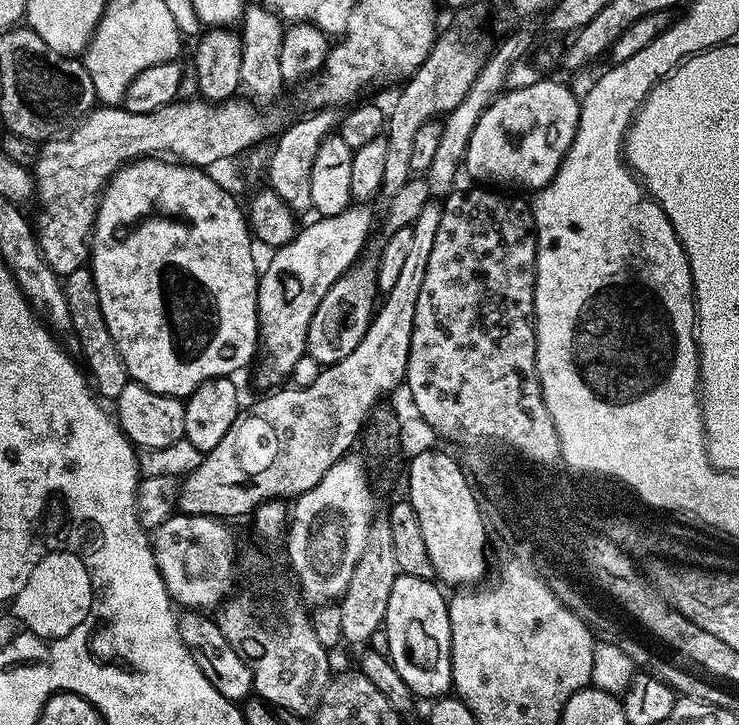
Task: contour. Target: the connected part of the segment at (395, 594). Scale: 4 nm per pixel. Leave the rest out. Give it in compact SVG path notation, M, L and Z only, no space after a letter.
M400 573L396 576L394 587L390 590L389 605L383 629L388 634L390 643L389 659L402 680L410 687L415 697L432 696L443 698L453 691L452 686L452 630L448 600L440 593L441 585L432 580L423 580L413 575Z

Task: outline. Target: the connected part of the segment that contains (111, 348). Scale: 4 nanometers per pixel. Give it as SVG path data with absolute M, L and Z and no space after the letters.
M87 267L74 270L69 276L63 277L62 283L66 294L66 306L70 306L70 322L72 323L70 332L71 335L76 335L76 340L80 343L80 352L84 355L83 363L86 365L87 375L90 377L95 391L105 401L115 402L122 394L122 390L126 390L130 377L126 370L126 362L118 350L114 338L110 338L106 318L102 318L102 306L91 271Z

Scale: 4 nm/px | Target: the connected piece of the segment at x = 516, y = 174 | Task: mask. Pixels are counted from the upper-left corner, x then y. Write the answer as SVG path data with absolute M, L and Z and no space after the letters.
M538 78L525 88L513 88L499 95L492 104L486 108L477 125L470 134L468 147L464 152L462 161L463 171L468 171L473 176L473 181L488 182L493 180L493 185L513 184L516 188L544 188L556 177L556 171L564 160L565 154L570 150L572 139L578 126L580 117L580 100L567 83L559 84L556 80Z

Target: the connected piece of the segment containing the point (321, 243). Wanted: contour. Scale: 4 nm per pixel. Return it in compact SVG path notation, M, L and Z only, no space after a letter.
M350 206L342 210L342 214L313 221L305 228L303 225L289 244L275 249L268 269L265 272L263 269L258 276L256 315L260 317L260 380L264 384L283 385L291 377L298 358L305 356L310 318L314 318L318 302L326 298L326 290L361 259L368 231L372 228L372 212L368 206Z

